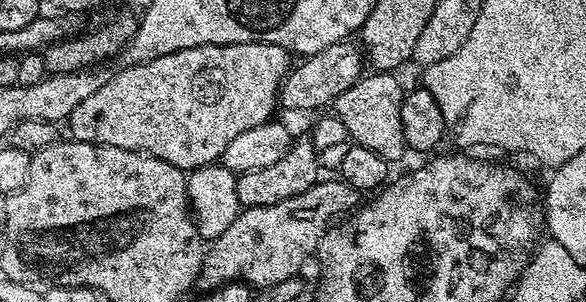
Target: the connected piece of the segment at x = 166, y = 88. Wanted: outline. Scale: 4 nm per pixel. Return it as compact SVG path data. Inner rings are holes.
M207 44L206 46L194 46L186 50L178 50L174 54L159 56L153 60L148 60L145 64L124 66L121 67L122 70L117 76L113 75L97 92L90 94L90 98L86 98L86 102L82 102L82 106L78 106L68 115L66 127L72 131L69 133L73 140L81 140L87 144L118 146L122 150L144 152L147 156L153 156L162 162L170 162L170 166L175 168L193 170L206 167L217 163L221 159L223 152L228 150L230 142L234 141L234 138L246 134L246 130L262 126L273 119L272 111L277 111L278 108L280 85L284 83L284 78L290 71L288 60L290 60L290 54L281 44Z

